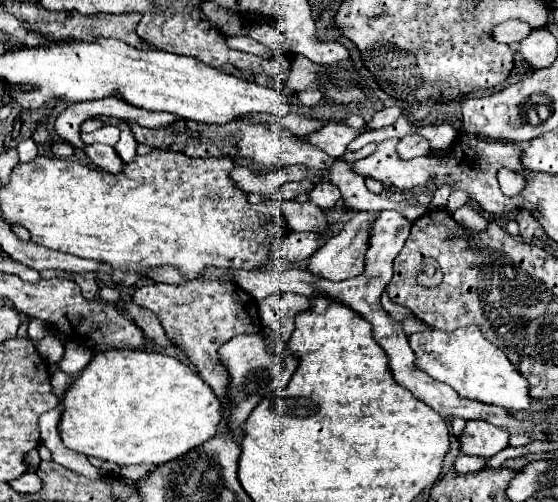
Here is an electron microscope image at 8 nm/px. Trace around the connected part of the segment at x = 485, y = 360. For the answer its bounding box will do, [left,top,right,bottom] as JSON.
[408,326,532,412]

